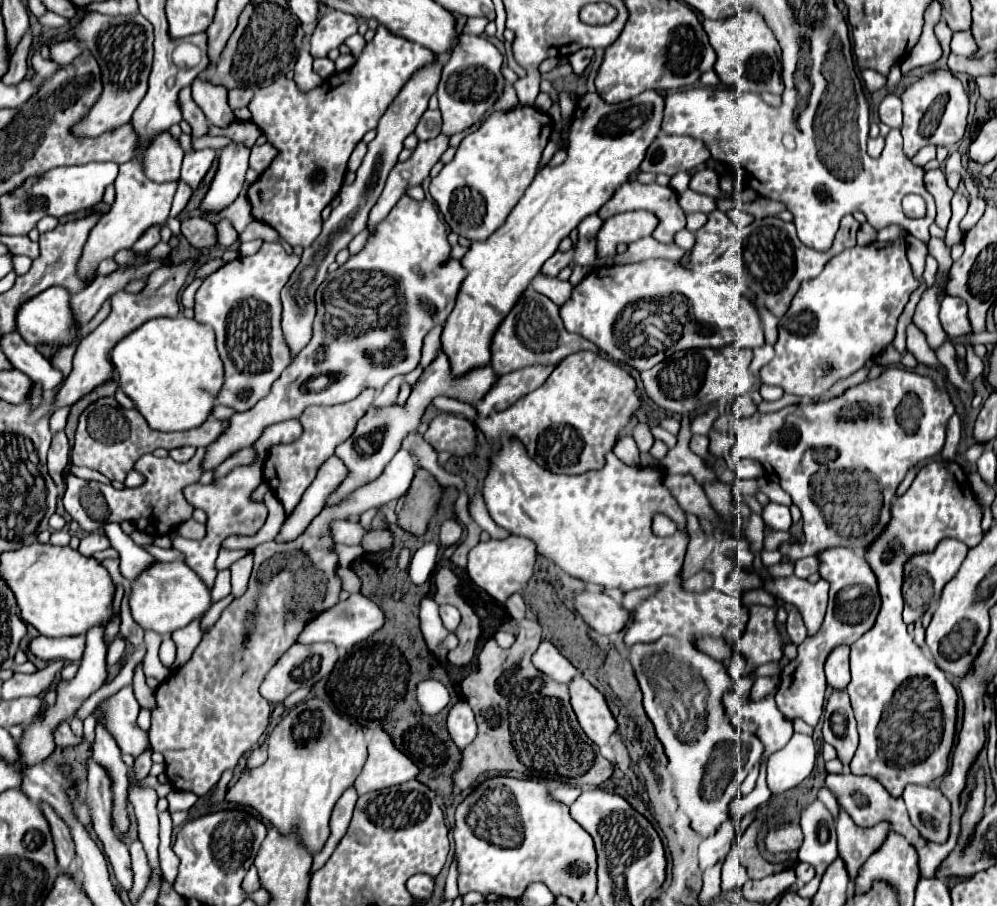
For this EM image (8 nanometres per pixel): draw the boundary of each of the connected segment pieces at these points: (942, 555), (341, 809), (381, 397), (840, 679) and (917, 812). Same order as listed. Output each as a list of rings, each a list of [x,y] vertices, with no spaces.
[[[944,539],[944,543],[938,543],[938,547],[932,553],[918,555],[918,557],[910,559],[910,563],[906,563],[906,571],[904,571],[906,581],[902,583],[904,585],[904,591],[902,591],[904,617],[906,617],[904,621],[906,623],[914,623],[916,617],[924,615],[928,611],[928,607],[940,599],[944,585],[958,573],[962,561],[966,559],[966,553],[968,553],[966,543],[956,541],[956,539]]]
[[[354,787],[346,789],[344,795],[338,799],[336,807],[334,807],[334,813],[332,813],[332,819],[330,819],[330,837],[324,845],[324,849],[312,859],[312,867],[310,867],[310,873],[318,871],[326,861],[328,857],[332,855],[332,851],[336,849],[336,843],[342,839],[342,835],[346,833],[348,829],[348,823],[352,819],[352,811],[354,811],[354,805],[356,805],[356,799],[358,799],[358,793]]]
[[[402,375],[390,379],[390,383],[386,383],[386,387],[376,395],[372,407],[388,407],[388,405],[394,405],[396,403],[396,397],[398,397],[398,391],[400,391],[400,385],[402,385]]]
[[[842,645],[834,649],[826,661],[826,679],[834,691],[844,691],[850,683],[850,667],[848,667],[850,647]]]
[[[910,785],[902,793],[910,819],[920,835],[934,843],[948,839],[950,825],[950,801],[938,791],[922,785]]]

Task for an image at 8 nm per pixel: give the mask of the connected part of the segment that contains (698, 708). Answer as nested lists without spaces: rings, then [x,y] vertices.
[[[670,635],[654,643],[630,645],[628,661],[644,693],[644,709],[666,749],[680,809],[690,817],[694,831],[710,837],[720,823],[728,821],[730,803],[740,795],[744,777],[764,751],[762,741],[754,735],[738,733],[730,725],[730,717],[722,707],[722,695],[736,687],[736,681],[722,663]]]

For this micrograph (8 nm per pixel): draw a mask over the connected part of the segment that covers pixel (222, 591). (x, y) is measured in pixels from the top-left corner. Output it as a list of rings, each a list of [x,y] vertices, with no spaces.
[[[230,569],[218,571],[218,577],[216,577],[216,583],[214,583],[214,589],[212,589],[212,593],[210,593],[212,603],[224,599],[226,595],[230,595]]]

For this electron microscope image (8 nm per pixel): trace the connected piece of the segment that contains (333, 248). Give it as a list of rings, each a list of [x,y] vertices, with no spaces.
[[[434,53],[434,63],[428,63],[426,67],[418,69],[412,79],[408,79],[408,83],[402,87],[400,95],[390,103],[390,107],[386,109],[386,113],[382,115],[378,127],[376,127],[376,137],[368,143],[368,153],[362,161],[362,165],[356,171],[356,181],[352,185],[344,185],[340,189],[340,205],[332,209],[332,215],[324,221],[322,225],[322,233],[318,235],[318,239],[304,249],[300,265],[296,267],[296,271],[292,273],[290,281],[284,285],[282,289],[282,305],[284,305],[284,313],[282,313],[282,329],[284,329],[284,339],[290,345],[290,349],[294,351],[294,355],[298,355],[298,351],[302,351],[302,347],[306,347],[306,343],[310,341],[312,335],[312,319],[314,319],[314,293],[318,289],[318,285],[326,279],[328,273],[328,265],[334,263],[334,257],[340,249],[348,247],[348,243],[354,239],[354,235],[358,235],[366,223],[368,223],[368,213],[370,209],[376,205],[382,187],[386,183],[388,173],[392,171],[392,167],[398,161],[398,155],[402,151],[402,141],[416,129],[422,113],[428,109],[428,99],[432,97],[432,93],[438,87],[440,81],[440,71],[448,59],[446,55],[438,55]]]

